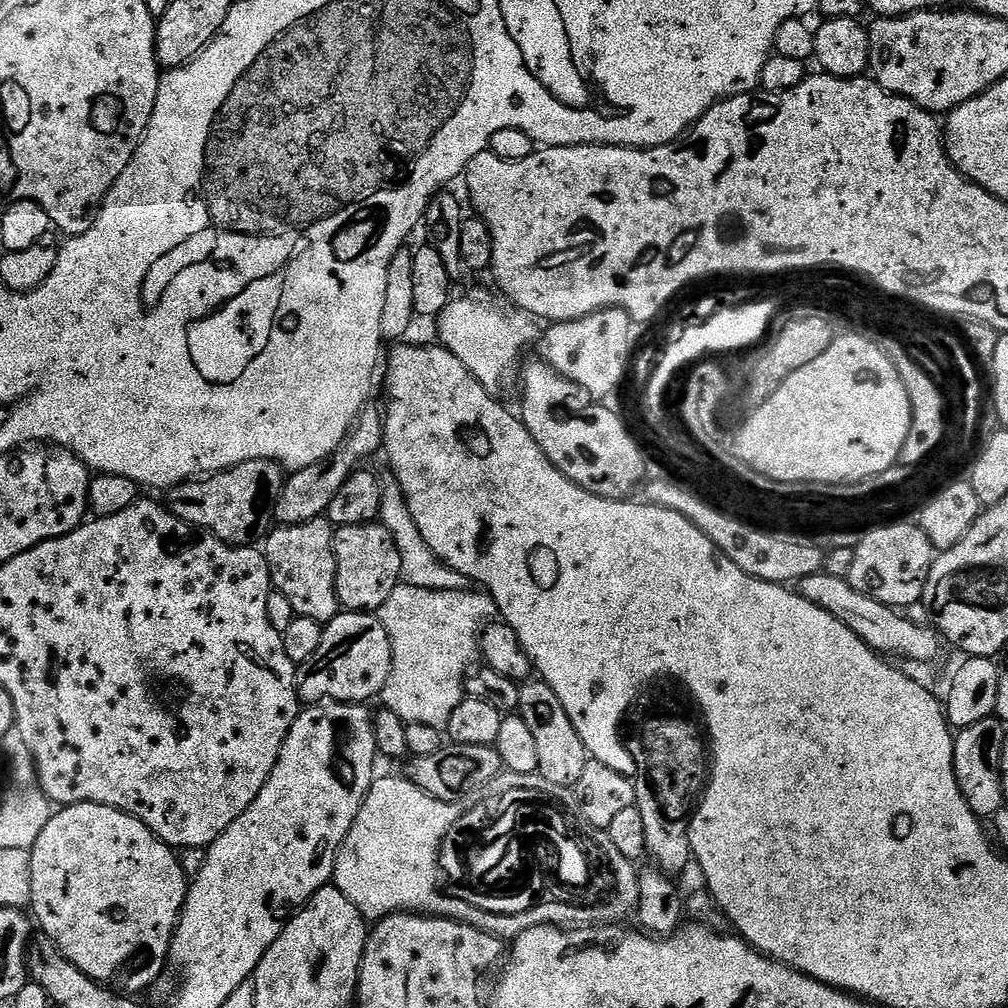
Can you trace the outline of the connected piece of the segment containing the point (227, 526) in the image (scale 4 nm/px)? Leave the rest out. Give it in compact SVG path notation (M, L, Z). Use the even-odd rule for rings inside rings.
M273 460L242 462L224 472L214 472L167 489L166 506L179 520L185 520L193 528L213 532L227 544L252 546L273 527L278 494L285 479L285 469Z

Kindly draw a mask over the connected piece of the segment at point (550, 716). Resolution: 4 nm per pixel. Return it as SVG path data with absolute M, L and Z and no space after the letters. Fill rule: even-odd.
M529 678L520 684L520 707L518 714L530 726L534 738L538 742L538 773L549 782L560 788L575 789L578 777L590 759L582 738L578 738L578 730L574 730L574 722L570 722L570 714L558 702L558 694L550 690L550 686L539 678Z

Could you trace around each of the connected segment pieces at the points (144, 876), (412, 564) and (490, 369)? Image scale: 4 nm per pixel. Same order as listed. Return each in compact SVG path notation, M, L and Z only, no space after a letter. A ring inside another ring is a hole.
M69 804L61 807L50 818L50 822L46 822L46 830L42 830L42 834L38 834L38 842L34 842L34 846L30 851L32 854L31 915L34 917L39 931L41 928L44 931L41 933L47 939L53 940L56 947L60 949L60 953L66 958L70 958L70 962L74 962L74 966L78 966L78 970L82 970L87 976L92 977L97 982L108 982L108 979L127 960L132 960L139 954L140 948L148 948L149 954L154 959L160 960L160 962L167 961L170 942L176 929L176 922L180 918L180 911L188 897L190 880L184 871L184 867L180 865L180 856L163 840L159 840L137 816L131 816L122 810L111 808L105 804Z
M395 478L387 479L380 480L380 510L384 528L390 530L394 546L398 546L398 558L402 558L401 581L410 586L422 586L424 590L465 591L470 584L468 579L458 574L449 564L442 563L438 554L434 554L434 550L426 546L426 538L422 538L422 533L414 522L414 514L410 514L410 506L402 494L402 486Z
M459 296L449 300L439 316L435 317L439 343L450 350L450 354L454 354L454 358L458 358L458 362L462 362L462 366L474 374L474 378L478 378L487 392L499 393L504 379L511 374L520 356L521 317L515 311L512 313L504 308L495 308L480 296Z

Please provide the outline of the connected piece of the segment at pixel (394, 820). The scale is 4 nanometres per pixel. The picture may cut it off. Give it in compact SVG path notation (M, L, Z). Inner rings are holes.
M377 775L373 779L368 797L362 802L358 810L358 818L354 818L354 826L346 834L342 846L336 852L336 865L332 871L334 886L353 906L357 908L365 921L375 922L391 916L397 912L415 912L417 914L431 914L442 916L445 920L457 920L460 924L469 924L483 932L489 932L492 936L499 936L501 941L511 942L517 936L521 936L526 930L543 924L554 924L557 926L584 926L596 925L598 923L611 923L616 912L612 908L603 908L598 915L586 916L583 913L577 914L570 905L565 902L559 904L537 903L532 908L522 913L510 913L508 915L496 915L484 909L475 908L470 902L462 900L455 894L439 896L436 887L440 884L442 876L442 853L440 847L448 836L448 831L453 831L457 824L452 821L452 801L439 800L428 796L426 790L414 786L403 775L383 776Z

